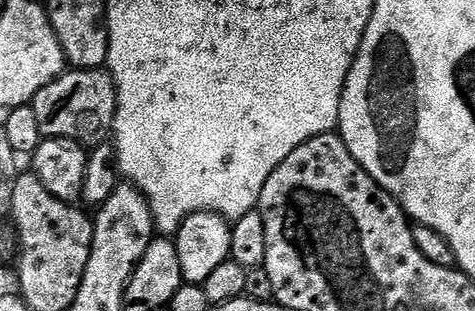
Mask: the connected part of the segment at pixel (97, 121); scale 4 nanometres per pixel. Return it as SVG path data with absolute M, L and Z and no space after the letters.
M99 68L66 70L35 94L31 107L35 110L42 137L67 138L86 146L96 146L106 143L113 131L117 87L108 71Z

